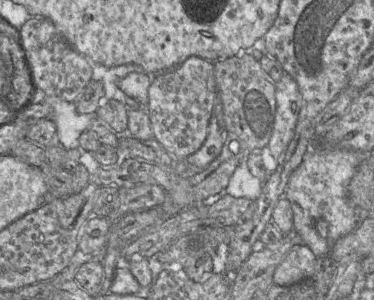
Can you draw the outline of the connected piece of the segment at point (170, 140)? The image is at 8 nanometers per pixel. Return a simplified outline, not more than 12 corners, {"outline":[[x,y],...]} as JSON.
{"outline":[[190,56],[155,77],[154,139],[186,159],[204,143],[214,62]]}

